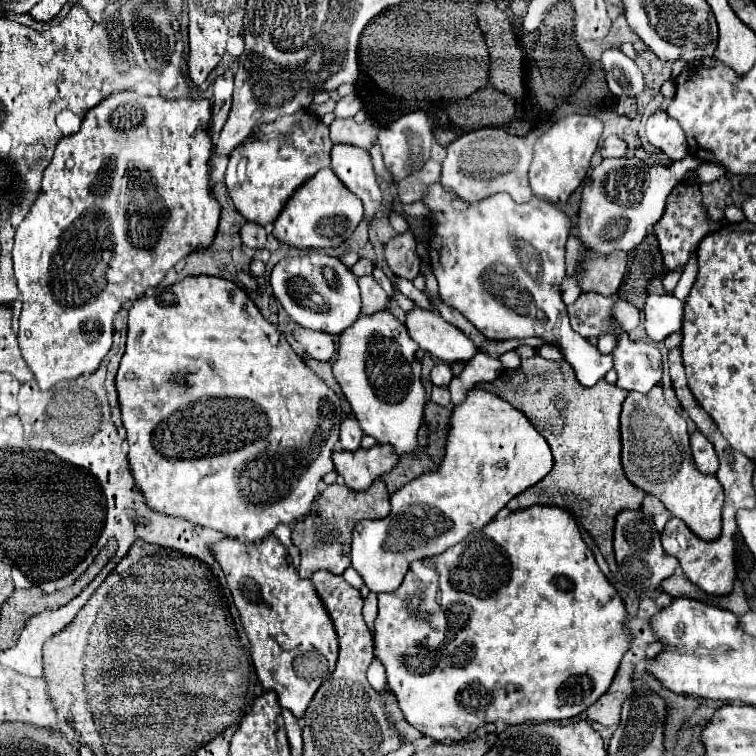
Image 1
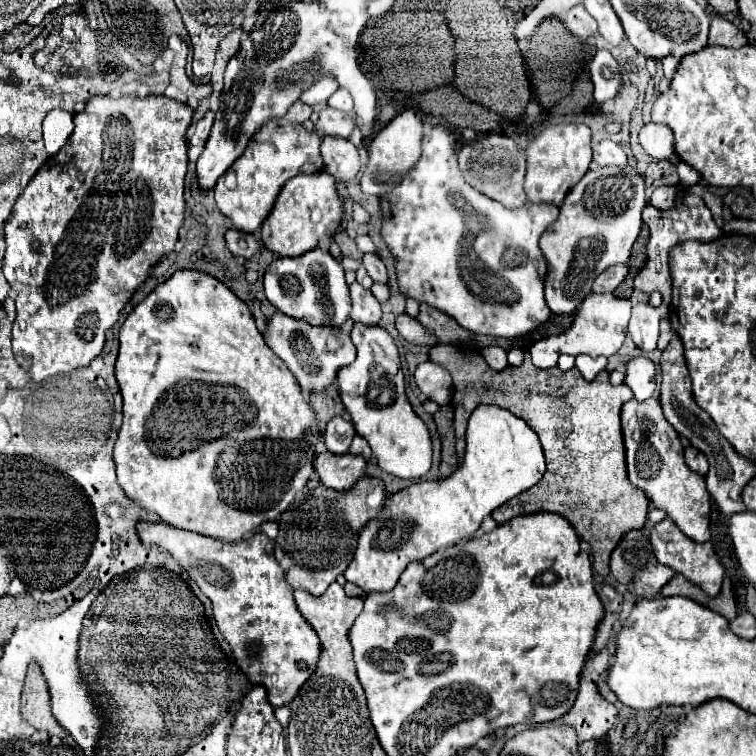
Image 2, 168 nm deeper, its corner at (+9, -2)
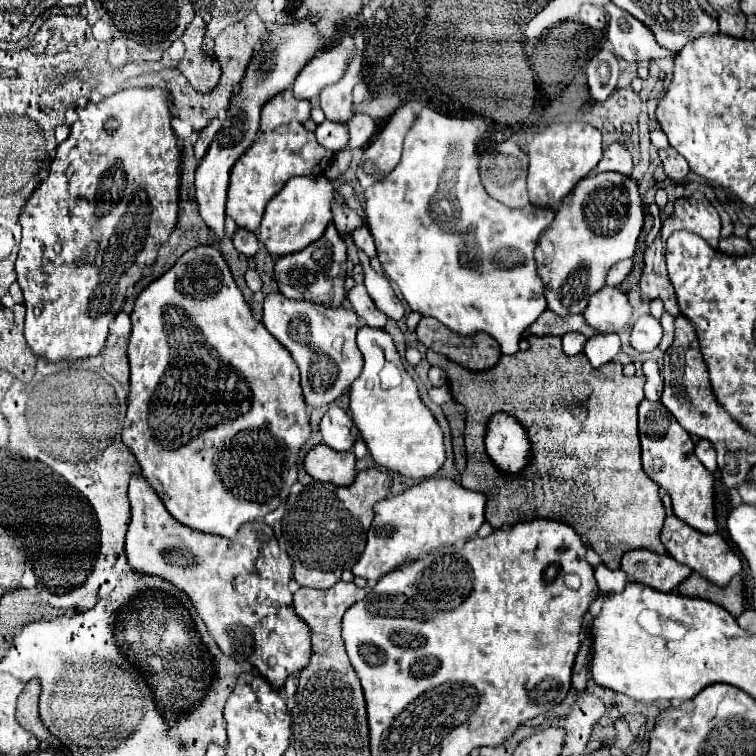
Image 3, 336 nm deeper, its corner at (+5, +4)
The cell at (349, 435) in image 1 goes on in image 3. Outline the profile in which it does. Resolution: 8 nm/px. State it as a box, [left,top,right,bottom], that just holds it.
[321,405,359,451]

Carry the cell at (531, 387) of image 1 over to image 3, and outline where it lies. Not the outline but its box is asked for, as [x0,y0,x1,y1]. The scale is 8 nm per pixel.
[427,337,665,569]

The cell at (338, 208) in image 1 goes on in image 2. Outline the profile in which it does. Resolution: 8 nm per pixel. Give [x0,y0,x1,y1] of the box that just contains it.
[259,171,345,257]

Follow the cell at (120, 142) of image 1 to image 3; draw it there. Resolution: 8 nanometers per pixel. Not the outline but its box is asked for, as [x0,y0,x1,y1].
[15,89,183,363]

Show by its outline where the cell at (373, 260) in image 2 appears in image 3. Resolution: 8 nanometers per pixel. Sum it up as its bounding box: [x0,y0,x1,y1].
[353,227,377,259]

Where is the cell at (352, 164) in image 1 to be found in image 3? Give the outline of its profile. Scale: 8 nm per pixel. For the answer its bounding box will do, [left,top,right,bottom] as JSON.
[315,121,349,153]

